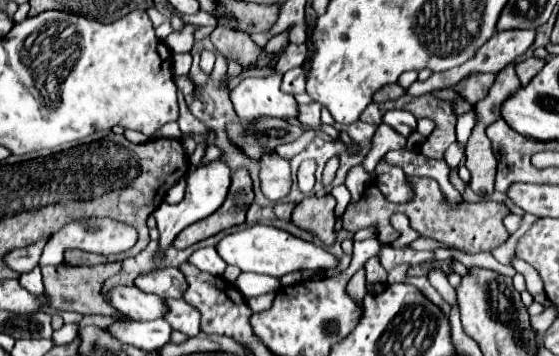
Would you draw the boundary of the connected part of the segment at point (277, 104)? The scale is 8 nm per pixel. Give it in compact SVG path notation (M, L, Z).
M281 75L249 77L231 89L231 103L241 119L251 121L257 115L297 117L297 103L279 89Z

